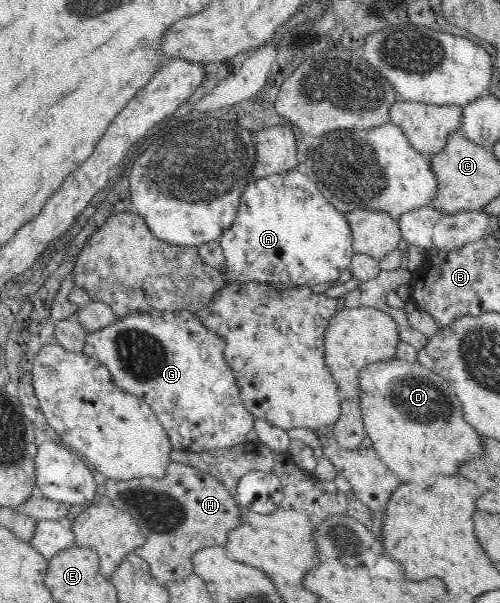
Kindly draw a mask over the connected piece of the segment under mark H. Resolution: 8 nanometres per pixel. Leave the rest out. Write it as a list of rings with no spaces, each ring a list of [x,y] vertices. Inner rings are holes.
[[[171,461],[167,466],[167,474],[163,478],[139,477],[117,482],[107,480],[107,496],[119,510],[128,512],[139,529],[146,537],[143,546],[134,552],[146,560],[151,568],[150,574],[163,586],[169,581],[180,582],[192,569],[191,556],[201,548],[211,546],[223,547],[227,542],[227,534],[233,528],[239,527],[243,522],[239,502],[231,495],[221,481],[215,480],[211,473],[192,466],[186,462]]]

